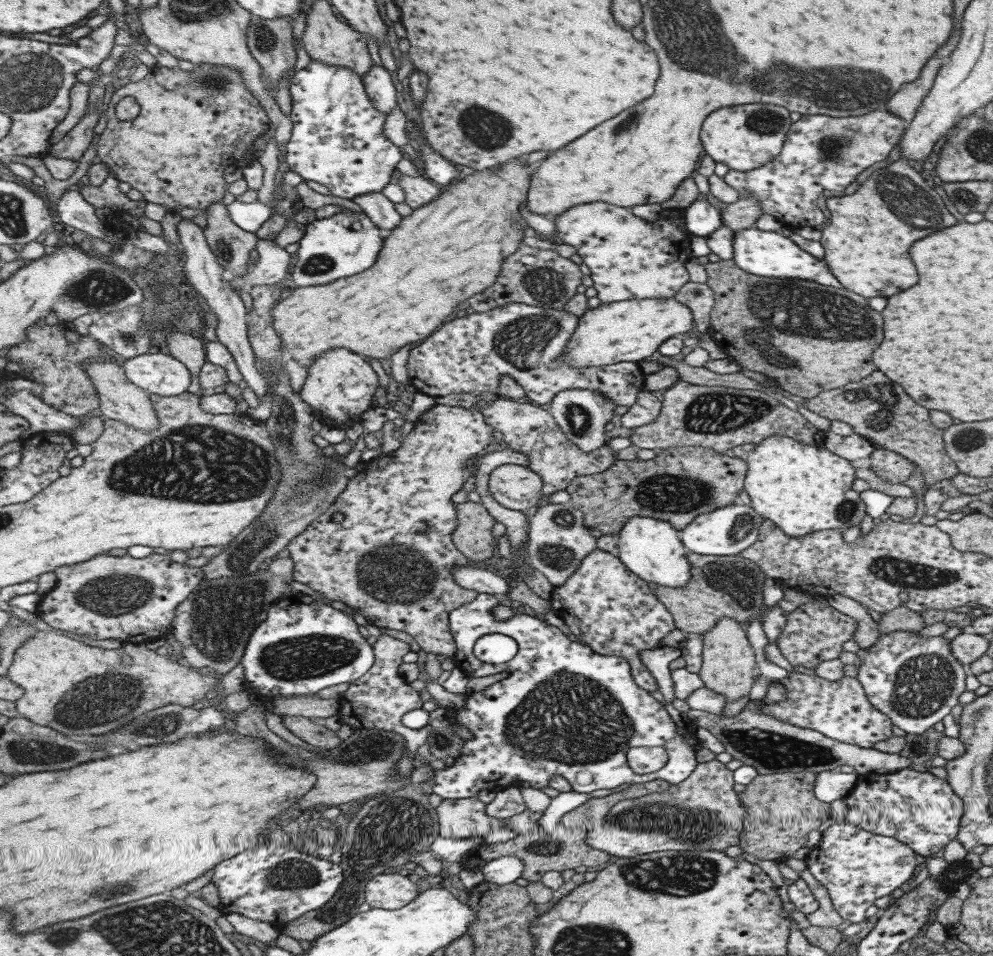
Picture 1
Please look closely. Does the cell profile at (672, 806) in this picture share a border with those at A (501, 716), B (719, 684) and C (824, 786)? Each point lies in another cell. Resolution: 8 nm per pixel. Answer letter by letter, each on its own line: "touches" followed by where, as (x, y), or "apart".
A: touches (685, 778)
B: apart
C: apart

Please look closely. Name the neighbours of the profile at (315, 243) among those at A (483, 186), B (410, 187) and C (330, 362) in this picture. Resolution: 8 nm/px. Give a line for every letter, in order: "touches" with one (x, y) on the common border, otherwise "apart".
A: touches (320, 285)
B: apart
C: apart

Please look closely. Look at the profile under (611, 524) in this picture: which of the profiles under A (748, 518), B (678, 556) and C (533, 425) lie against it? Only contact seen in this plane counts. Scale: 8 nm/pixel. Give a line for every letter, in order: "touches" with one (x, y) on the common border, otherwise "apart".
A: touches (705, 512)
B: touches (646, 517)
C: touches (589, 473)

